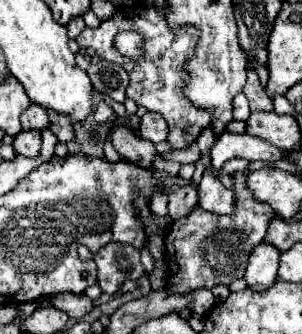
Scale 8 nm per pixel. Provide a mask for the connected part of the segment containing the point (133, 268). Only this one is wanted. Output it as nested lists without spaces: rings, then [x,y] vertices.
[[[113,242],[101,248],[93,258],[97,264],[97,282],[105,294],[117,294],[125,280],[137,280],[143,274],[143,264],[139,260],[139,250]]]

